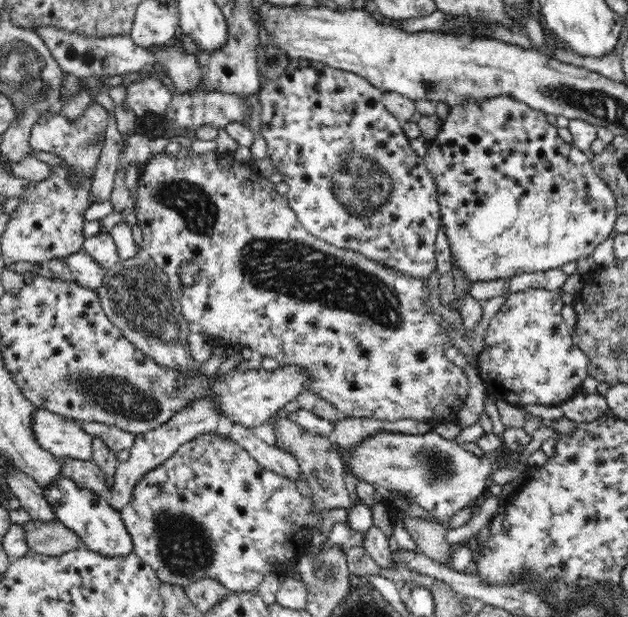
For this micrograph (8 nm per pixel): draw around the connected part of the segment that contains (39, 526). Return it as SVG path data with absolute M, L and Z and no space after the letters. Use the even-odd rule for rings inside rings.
M31 519L21 525L27 546L43 556L61 556L82 547L81 538L60 521L44 522Z

